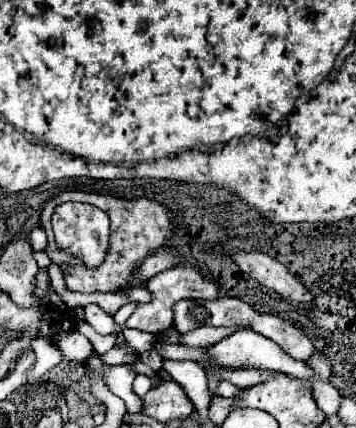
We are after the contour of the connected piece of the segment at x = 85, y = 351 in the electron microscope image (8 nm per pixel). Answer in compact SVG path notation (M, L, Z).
M77 330L72 331L72 335L68 335L68 339L60 339L60 343L54 343L60 353L72 361L72 363L83 363L92 353L94 348L90 341Z

